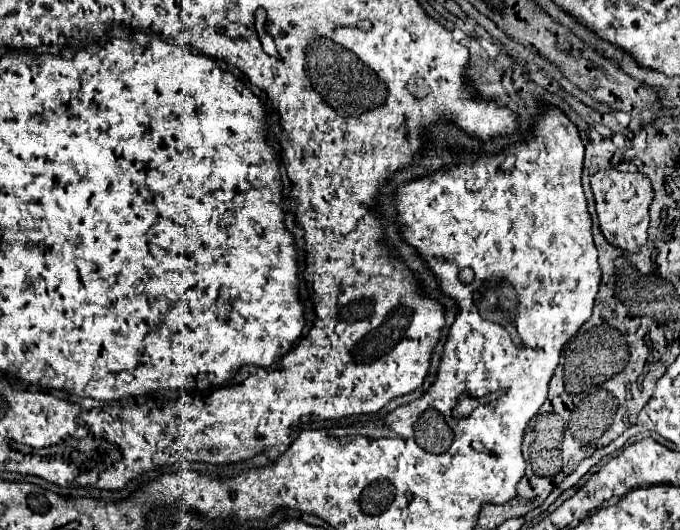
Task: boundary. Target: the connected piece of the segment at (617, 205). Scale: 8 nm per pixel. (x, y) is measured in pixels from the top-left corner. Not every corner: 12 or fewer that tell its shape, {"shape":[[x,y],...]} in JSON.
{"shape":[[642,173],[592,177],[604,237],[638,251],[652,185]]}

